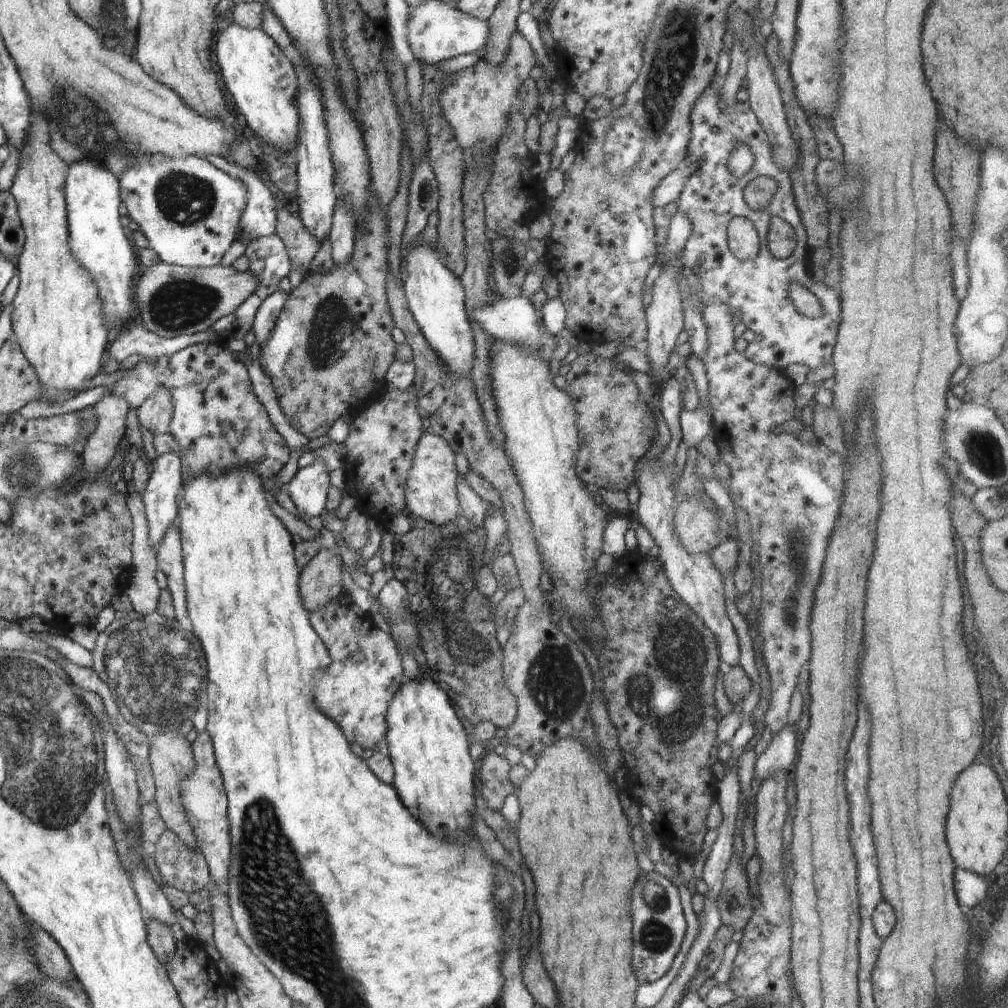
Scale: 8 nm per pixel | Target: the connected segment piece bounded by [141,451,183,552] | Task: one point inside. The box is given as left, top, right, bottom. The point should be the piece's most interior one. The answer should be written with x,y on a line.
159,498

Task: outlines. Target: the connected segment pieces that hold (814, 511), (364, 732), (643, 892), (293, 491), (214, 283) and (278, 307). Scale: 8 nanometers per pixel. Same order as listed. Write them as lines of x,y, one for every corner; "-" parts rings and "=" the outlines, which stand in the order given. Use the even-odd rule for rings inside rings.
713,303
712,305
705,305
705,309
702,312
703,321
707,326
707,337
709,340
709,349
707,355
704,358
705,368
707,372
708,384
709,384
709,403
712,405
712,434
715,443
719,448
719,456
723,458
731,469
730,481
726,484
726,488
732,498
736,500
737,505
742,506
746,510
750,522
750,540
757,543
759,547
758,556
760,561
758,569
762,572
762,590
758,595
760,602
760,620
761,633
763,636
764,662
768,674
770,675
770,688
772,691
772,700
769,705
769,709
765,715
765,723
768,725
773,733
778,732
782,727
786,726
789,722
788,711
790,708
790,698
792,698
793,691
796,690
796,682
798,682
798,674
802,667
807,668
809,664
809,658
811,653
811,632
809,629
809,622
811,617
811,608
813,605
813,598
815,588
818,586
824,559
827,555
828,541
832,534
834,525
841,511
841,502
843,501
843,494
845,491
845,467
844,458
839,454
834,454
829,448
819,444
818,446
808,446
803,444
798,435
793,435
782,430
782,426
786,424
793,416
795,416
795,404
793,393
797,386
794,381
787,376
783,370
777,370
774,367
768,365
757,365
750,359
747,359
743,353
734,349
734,326
732,325
732,313
729,311
724,303
=
346,589
331,600
323,609
310,613
309,621
332,658
330,666
316,672
313,678
315,703
342,729
351,745
359,744
363,750
385,751
389,704
404,684
404,671
401,654
393,638
377,627
368,612
362,612
352,601
=
656,871
642,874
632,894
632,924
634,924
634,952
632,952
634,976
640,985
654,982
670,970
686,932
686,919
680,905
680,895
671,878
=
320,461
298,469
291,481
285,486
290,500
294,502
298,517
318,516
326,511
326,496
330,486
330,476
=
158,261
146,267
137,278
135,297
139,302
140,322
159,337
171,339
193,335
210,328
218,319
232,314
257,287
256,270
237,271
234,267
216,265
206,268
183,267
=
278,290
260,304
251,328
252,334
255,336
255,342
258,342
260,346
270,338
276,319
280,316
288,295

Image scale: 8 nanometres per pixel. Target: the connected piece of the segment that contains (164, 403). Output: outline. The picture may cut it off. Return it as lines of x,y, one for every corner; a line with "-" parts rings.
161,386
156,393
150,395
141,404
137,404
137,415
142,428
152,433
168,432
172,418
172,401
169,390

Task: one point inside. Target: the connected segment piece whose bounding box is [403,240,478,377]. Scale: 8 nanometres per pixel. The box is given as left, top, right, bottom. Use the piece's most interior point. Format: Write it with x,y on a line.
435,296

